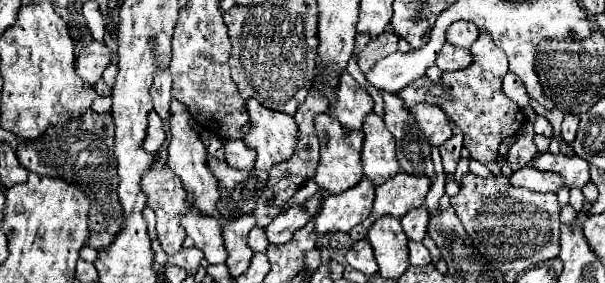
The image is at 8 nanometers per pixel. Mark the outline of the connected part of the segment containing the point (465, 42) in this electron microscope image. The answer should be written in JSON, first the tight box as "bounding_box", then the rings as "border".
{"bounding_box":[447,21,479,47],"border":[[[467,21],[451,23],[451,27],[447,29],[447,43],[457,47],[471,47],[477,35],[479,35],[479,29],[473,23],[467,23]]]}

